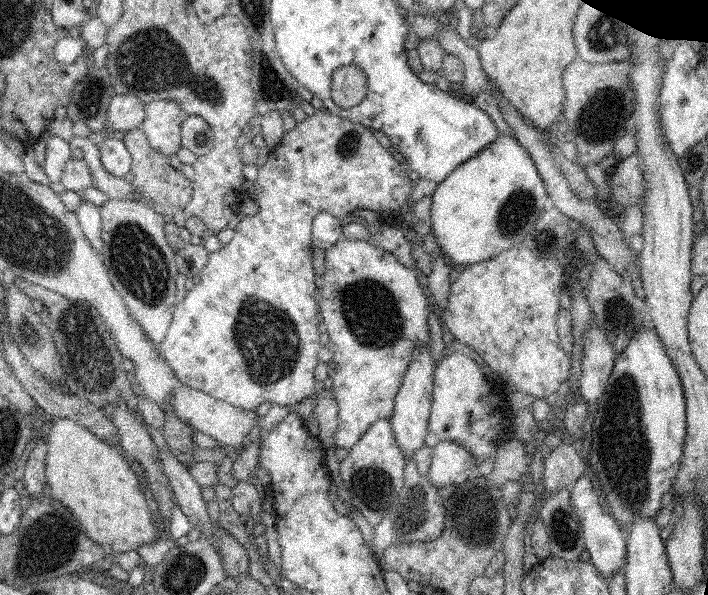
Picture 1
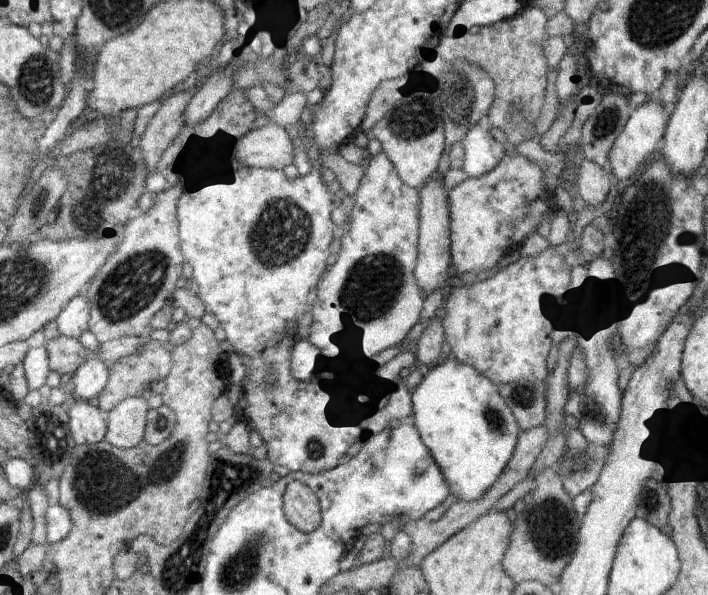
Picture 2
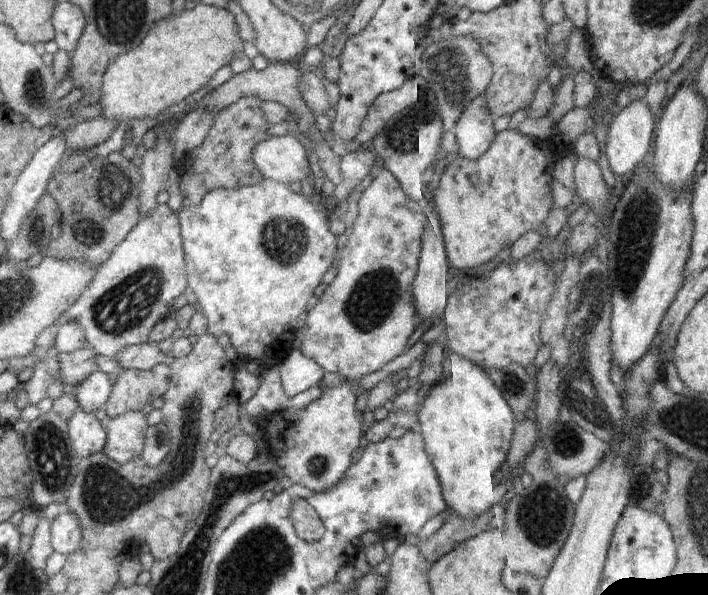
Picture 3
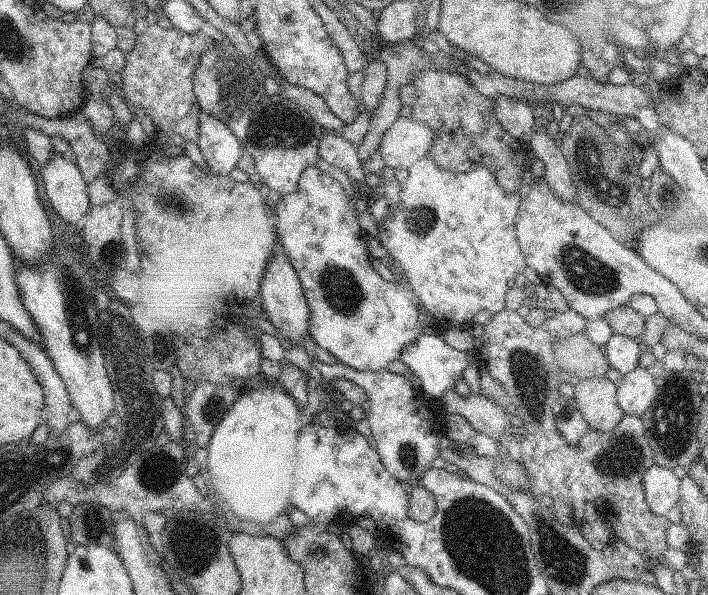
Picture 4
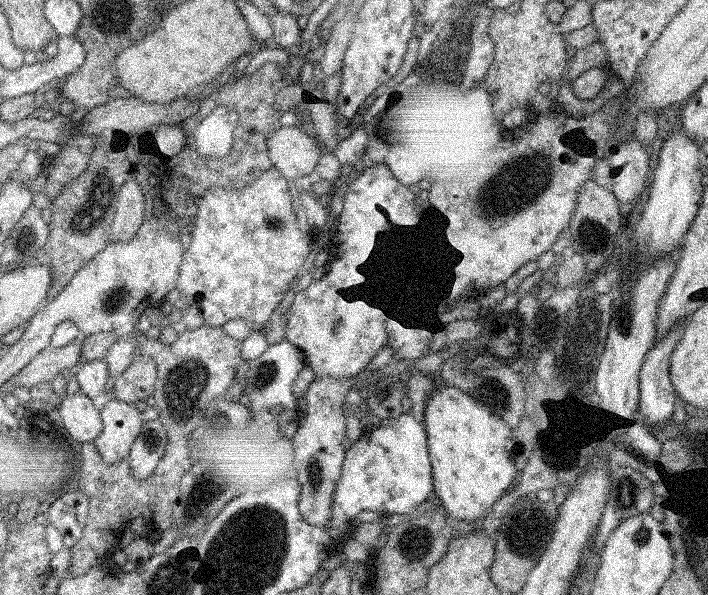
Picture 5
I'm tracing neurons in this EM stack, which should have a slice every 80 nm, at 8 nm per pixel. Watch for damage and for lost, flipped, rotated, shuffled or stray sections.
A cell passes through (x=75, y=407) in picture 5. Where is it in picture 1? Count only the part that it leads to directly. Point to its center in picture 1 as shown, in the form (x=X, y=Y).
(x=126, y=111)

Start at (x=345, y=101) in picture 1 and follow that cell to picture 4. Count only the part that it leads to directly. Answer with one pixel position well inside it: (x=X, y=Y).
(x=405, y=423)

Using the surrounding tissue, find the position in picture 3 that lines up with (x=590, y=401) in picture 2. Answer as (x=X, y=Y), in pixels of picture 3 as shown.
(x=587, y=389)

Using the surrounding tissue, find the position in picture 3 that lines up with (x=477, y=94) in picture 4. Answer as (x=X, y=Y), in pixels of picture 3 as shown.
(x=213, y=119)

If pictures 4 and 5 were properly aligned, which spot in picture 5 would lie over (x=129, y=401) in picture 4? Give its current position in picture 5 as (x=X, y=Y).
(x=587, y=378)

